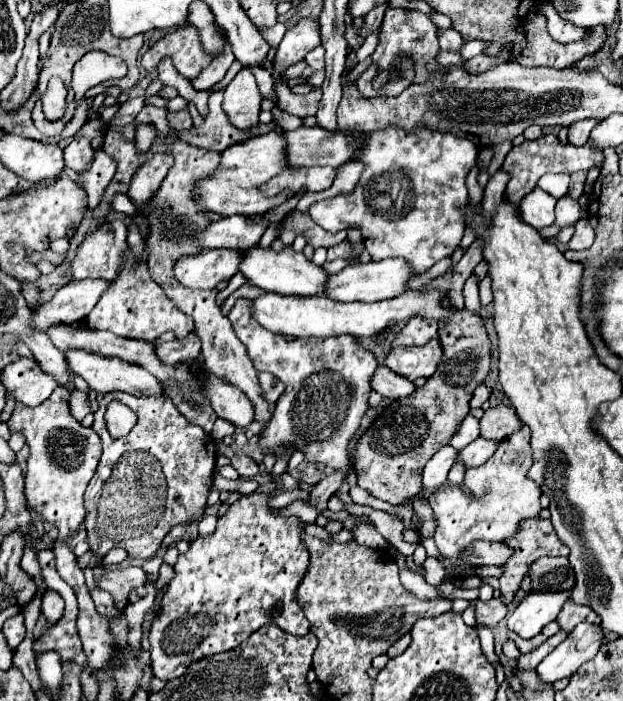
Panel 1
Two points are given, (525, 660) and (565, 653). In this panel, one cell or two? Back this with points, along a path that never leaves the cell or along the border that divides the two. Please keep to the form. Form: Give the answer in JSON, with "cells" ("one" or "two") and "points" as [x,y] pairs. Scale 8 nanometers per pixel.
{"cells":"two","points":[[535,670],[539,663],[557,645],[560,645],[567,639],[568,634]]}

